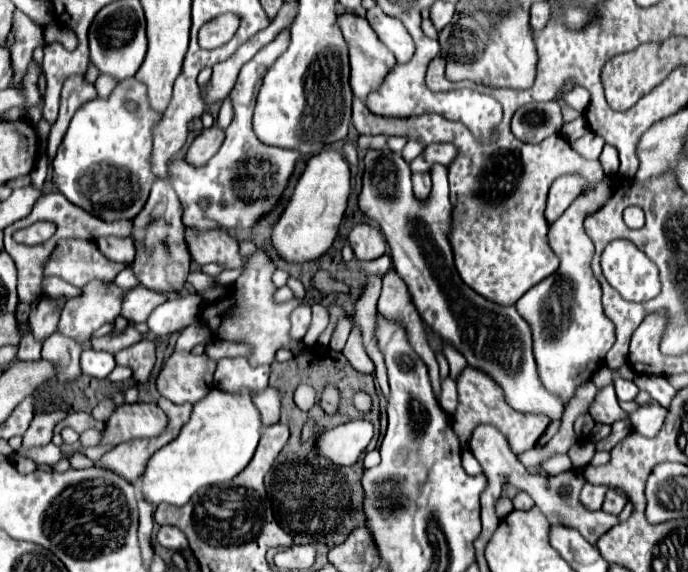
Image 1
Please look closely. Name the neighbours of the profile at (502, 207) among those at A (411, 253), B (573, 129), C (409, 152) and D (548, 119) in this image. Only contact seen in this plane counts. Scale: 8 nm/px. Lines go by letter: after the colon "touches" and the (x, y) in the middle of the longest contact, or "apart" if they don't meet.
A: touches (453, 253)
B: touches (565, 138)
C: touches (416, 140)
D: touches (517, 137)

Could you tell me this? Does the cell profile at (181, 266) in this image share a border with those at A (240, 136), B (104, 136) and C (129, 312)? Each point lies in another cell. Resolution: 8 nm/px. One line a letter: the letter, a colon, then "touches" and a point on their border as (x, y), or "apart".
A: touches (178, 199)
B: touches (145, 201)
C: touches (154, 289)

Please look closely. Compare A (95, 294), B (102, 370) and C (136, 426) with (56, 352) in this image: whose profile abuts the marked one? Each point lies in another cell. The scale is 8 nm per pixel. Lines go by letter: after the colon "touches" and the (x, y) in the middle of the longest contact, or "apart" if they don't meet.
A: touches (70, 336)
B: touches (79, 360)
C: apart

